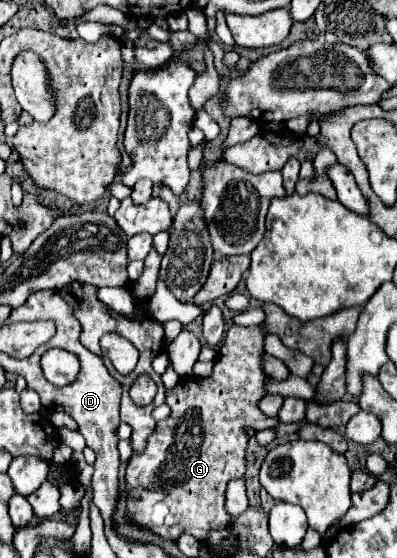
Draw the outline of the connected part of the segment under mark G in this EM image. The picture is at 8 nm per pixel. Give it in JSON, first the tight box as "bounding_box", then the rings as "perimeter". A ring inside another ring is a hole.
{"bounding_box":[126,304,362,542],"perimeter":[[[276,304],[262,306],[266,320],[260,326],[236,326],[232,324],[226,334],[226,344],[220,346],[214,370],[208,378],[188,376],[182,378],[172,390],[166,392],[166,404],[172,406],[172,414],[158,422],[154,434],[148,438],[146,452],[134,454],[128,462],[126,470],[126,486],[128,486],[128,516],[138,522],[140,526],[160,534],[168,540],[178,540],[182,532],[192,534],[196,540],[204,542],[210,530],[224,530],[230,522],[230,514],[226,512],[226,484],[232,478],[240,478],[246,472],[246,448],[248,448],[248,434],[244,428],[256,426],[270,426],[278,424],[278,416],[266,416],[258,408],[258,402],[266,396],[266,374],[262,370],[262,354],[264,354],[264,338],[266,334],[276,334],[284,346],[302,350],[312,356],[318,364],[328,364],[330,360],[330,346],[334,338],[352,334],[362,312],[360,306],[344,308],[332,316],[300,322],[288,316]]]}

